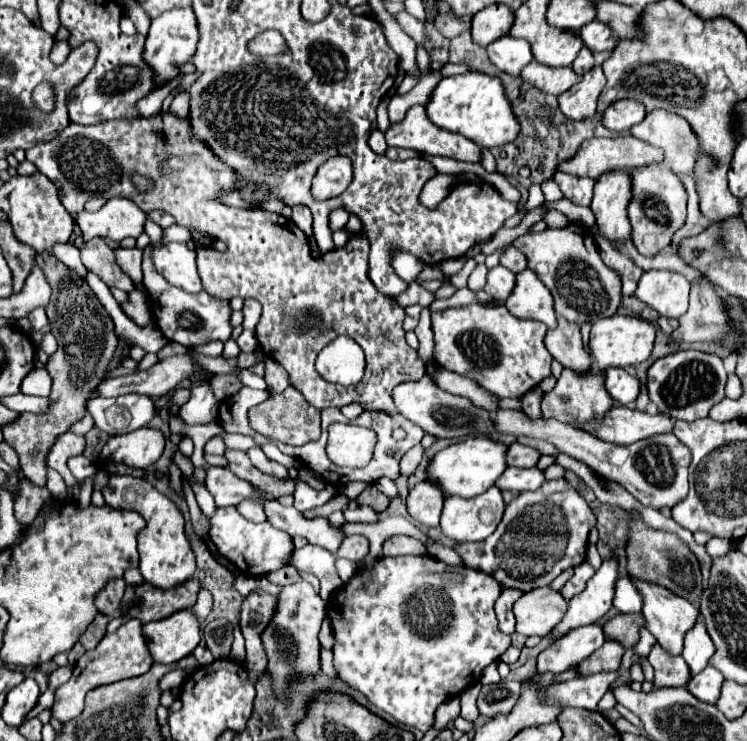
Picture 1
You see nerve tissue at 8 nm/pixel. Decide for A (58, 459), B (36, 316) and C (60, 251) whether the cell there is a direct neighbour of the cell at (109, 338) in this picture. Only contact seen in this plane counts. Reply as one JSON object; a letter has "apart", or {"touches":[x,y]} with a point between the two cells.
{"A":{"touches":[52,447]},"B":{"touches":[47,317]},"C":{"touches":[67,266]}}

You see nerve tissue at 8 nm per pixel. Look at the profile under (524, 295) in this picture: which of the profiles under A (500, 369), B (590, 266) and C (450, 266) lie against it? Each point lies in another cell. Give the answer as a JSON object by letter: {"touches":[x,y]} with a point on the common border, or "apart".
{"A":{"touches":[524,318]},"B":{"touches":[545,287]},"C":"apart"}

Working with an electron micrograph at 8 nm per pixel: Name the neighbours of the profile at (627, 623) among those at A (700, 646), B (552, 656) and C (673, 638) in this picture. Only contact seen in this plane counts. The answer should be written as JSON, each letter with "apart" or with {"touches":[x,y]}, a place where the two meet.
{"A":"apart","B":{"touches":[604,632]},"C":{"touches":[644,618]}}

